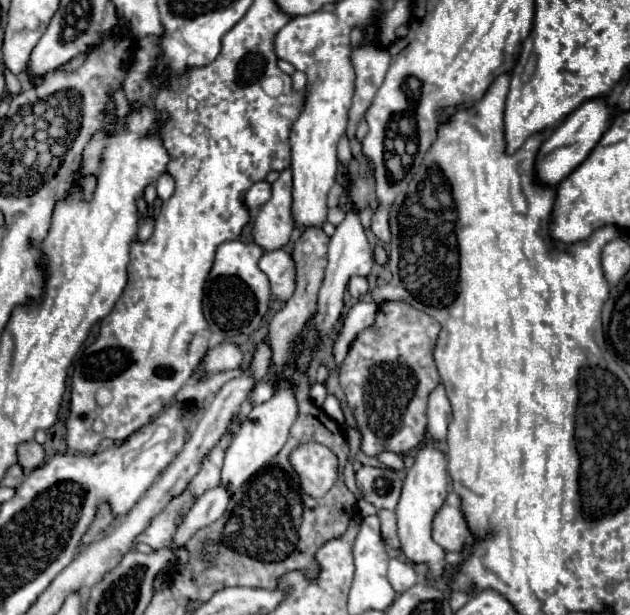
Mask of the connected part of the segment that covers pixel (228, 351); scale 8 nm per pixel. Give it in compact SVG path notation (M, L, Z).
M220 343L218 347L210 349L204 361L204 371L210 373L218 373L218 371L230 371L230 369L238 369L242 363L242 353L236 345L232 343Z

